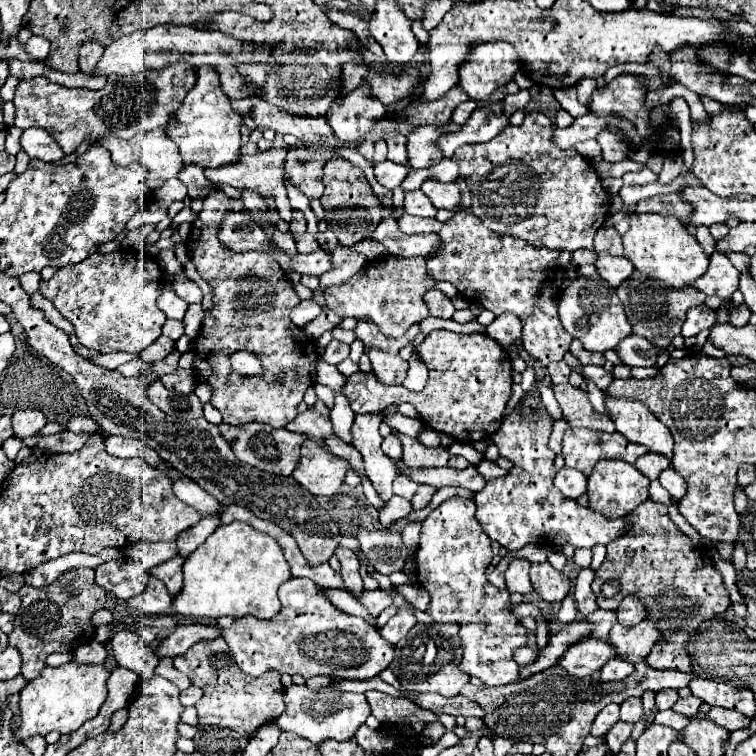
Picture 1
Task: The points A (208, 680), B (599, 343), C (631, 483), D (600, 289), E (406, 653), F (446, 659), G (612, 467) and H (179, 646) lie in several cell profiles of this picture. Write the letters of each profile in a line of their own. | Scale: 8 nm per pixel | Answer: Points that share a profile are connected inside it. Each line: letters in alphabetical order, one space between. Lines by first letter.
A
B D
C G
E F
H

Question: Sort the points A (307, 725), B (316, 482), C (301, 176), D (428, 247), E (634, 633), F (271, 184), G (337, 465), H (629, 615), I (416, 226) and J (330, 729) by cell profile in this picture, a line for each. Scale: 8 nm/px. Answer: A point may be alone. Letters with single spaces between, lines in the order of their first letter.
A J
B G
C
D
E
F
H
I

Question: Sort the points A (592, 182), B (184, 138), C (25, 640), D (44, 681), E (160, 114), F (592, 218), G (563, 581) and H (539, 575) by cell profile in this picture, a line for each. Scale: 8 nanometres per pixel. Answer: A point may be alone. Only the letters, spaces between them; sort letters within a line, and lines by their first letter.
A F
B
C
D
E
G H

